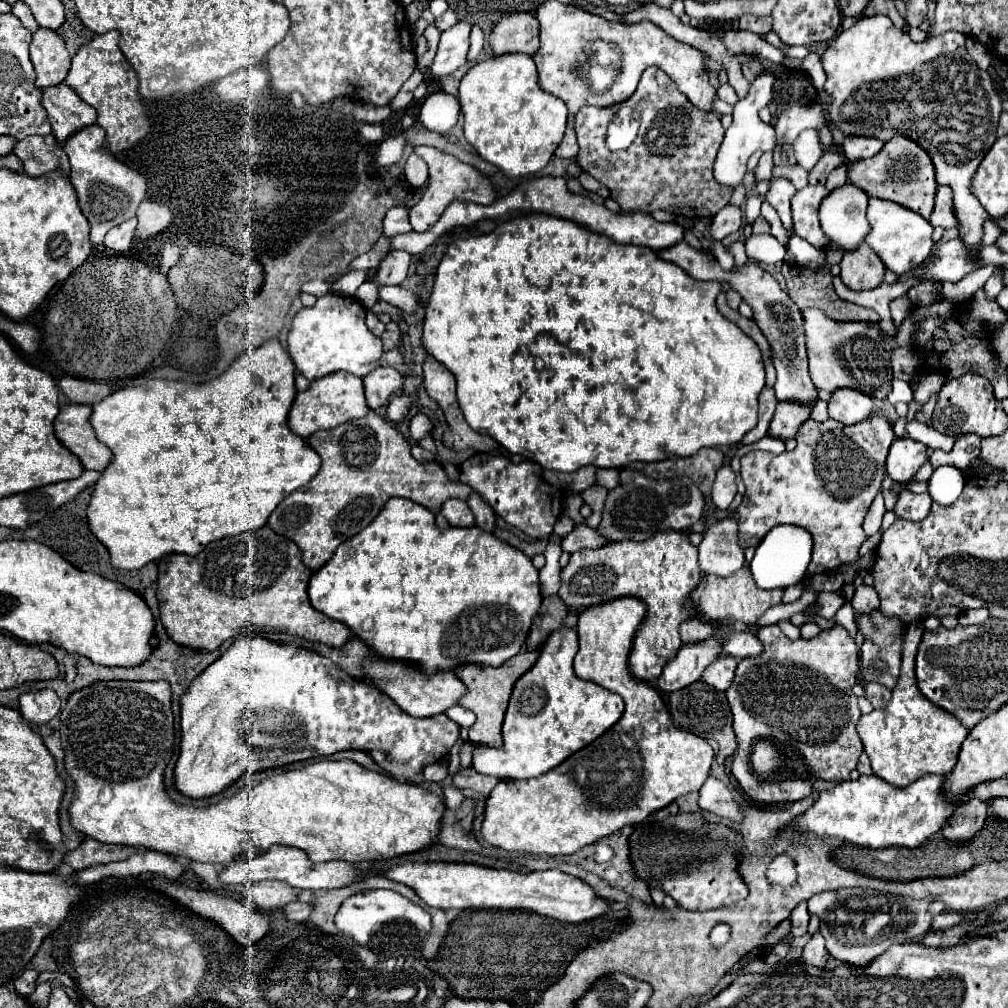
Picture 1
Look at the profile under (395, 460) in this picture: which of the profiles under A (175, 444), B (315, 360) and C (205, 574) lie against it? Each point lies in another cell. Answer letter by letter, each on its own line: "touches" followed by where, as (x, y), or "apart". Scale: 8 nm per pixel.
A: touches (302, 486)
B: apart
C: touches (295, 542)

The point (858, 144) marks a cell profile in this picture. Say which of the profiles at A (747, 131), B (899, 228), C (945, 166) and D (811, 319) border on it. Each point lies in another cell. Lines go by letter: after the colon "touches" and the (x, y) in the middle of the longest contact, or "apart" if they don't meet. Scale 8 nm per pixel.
A: apart
B: apart
C: touches (865, 136)
D: apart

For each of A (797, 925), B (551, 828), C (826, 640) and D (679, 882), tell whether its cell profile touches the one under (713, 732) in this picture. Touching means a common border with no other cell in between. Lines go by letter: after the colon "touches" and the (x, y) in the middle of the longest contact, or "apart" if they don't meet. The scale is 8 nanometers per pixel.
A: apart
B: touches (693, 732)
C: touches (734, 733)
D: apart

